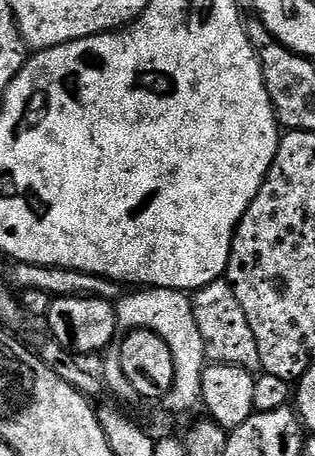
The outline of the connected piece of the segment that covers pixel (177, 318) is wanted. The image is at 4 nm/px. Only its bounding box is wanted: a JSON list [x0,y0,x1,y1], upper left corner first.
[115,288,208,414]

